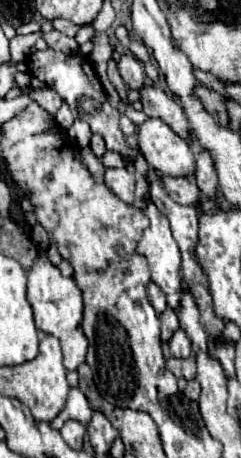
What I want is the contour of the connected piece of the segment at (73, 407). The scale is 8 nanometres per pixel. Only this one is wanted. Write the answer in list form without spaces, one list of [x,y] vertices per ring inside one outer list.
[[[72,387],[64,409],[58,413],[58,417],[50,425],[52,425],[52,429],[62,429],[64,421],[70,421],[70,419],[86,425],[90,421],[90,417],[92,417],[92,409],[90,409],[84,393],[78,387]]]

